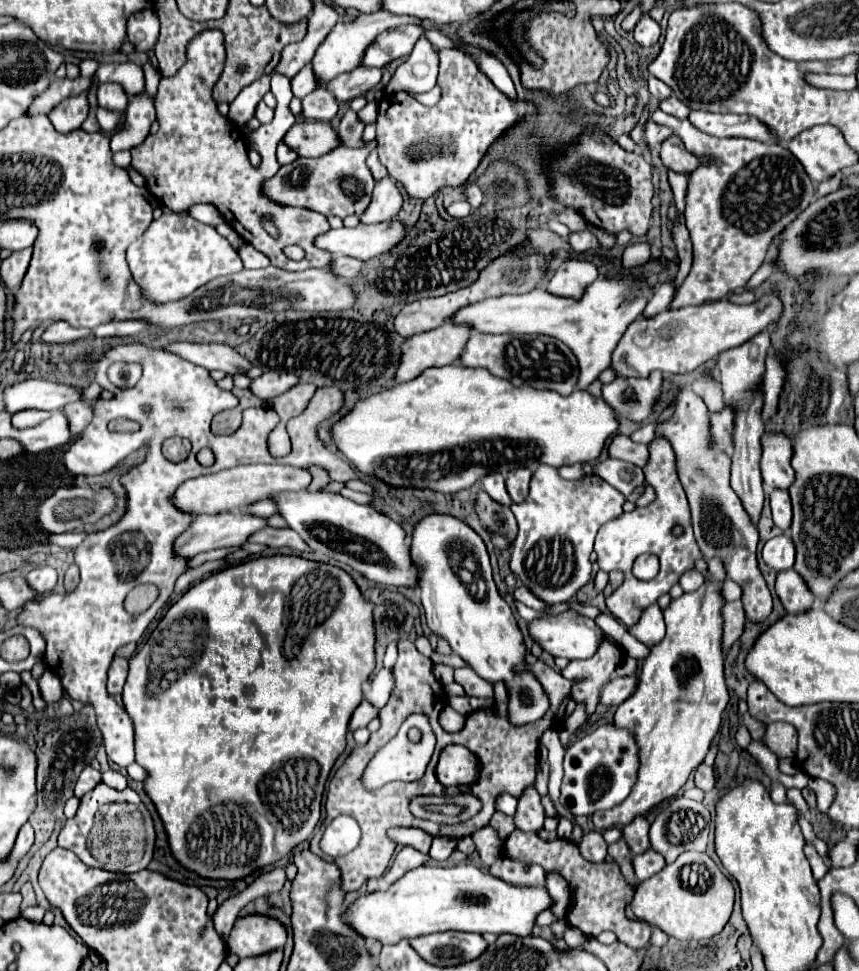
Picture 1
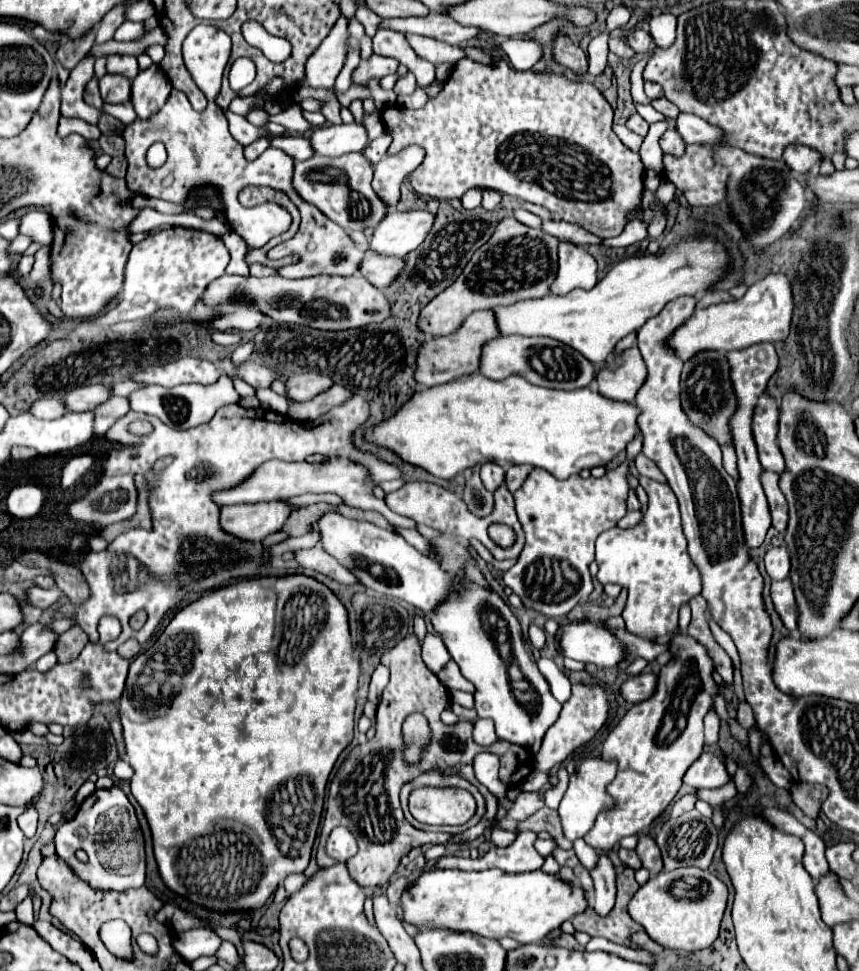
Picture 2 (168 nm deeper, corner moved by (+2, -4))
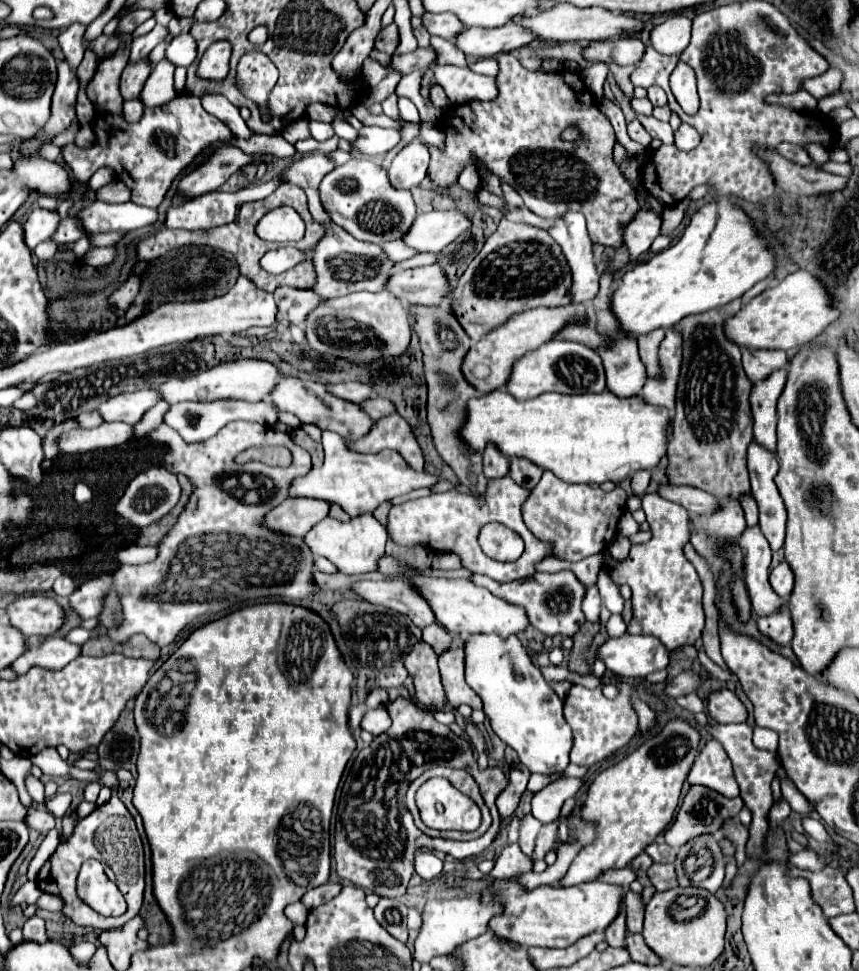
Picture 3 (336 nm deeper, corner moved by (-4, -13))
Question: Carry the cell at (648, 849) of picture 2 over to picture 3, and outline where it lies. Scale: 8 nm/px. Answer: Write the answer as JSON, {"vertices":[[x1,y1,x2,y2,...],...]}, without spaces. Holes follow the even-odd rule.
{"vertices":[[653,863,647,871,651,883,655,885,657,891,667,891,675,887,675,867,673,865,661,865,661,863]]}

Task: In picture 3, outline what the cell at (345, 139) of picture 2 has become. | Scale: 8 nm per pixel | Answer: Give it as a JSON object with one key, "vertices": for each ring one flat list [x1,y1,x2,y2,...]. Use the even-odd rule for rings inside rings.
{"vertices":[[361,127,357,139,351,143,351,147,363,155,375,157,385,155,389,149,393,149,399,143,399,131,397,129,381,129,381,127]]}

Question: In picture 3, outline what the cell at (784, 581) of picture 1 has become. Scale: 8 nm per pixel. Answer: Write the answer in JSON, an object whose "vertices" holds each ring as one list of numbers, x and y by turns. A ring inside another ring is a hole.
{"vertices":[[787,601,783,605,781,613,769,613,765,617,759,617,757,625,759,625,761,633,769,635,779,645,791,645,791,641,793,641,793,621,789,617]]}

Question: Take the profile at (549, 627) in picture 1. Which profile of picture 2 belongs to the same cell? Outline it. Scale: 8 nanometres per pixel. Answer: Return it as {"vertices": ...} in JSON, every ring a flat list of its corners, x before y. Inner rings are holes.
{"vertices":[[567,624,559,628,555,638,567,658,597,664,599,668,615,670,625,658,625,644,603,624]]}

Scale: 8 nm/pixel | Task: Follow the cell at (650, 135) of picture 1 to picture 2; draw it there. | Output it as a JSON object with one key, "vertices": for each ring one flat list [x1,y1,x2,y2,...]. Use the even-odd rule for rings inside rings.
{"vertices":[[633,114,633,116,625,122,625,126,627,126,629,130,633,130,635,134,639,134,639,136,645,136,647,130,649,130,649,124,647,124,639,114]]}

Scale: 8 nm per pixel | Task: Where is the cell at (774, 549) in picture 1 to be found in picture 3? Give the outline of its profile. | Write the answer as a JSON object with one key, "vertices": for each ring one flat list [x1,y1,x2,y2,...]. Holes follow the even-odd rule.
{"vertices":[[779,563,775,569,771,569,769,575,771,587,775,589,775,593,779,593,781,597,789,597,793,591,793,571,789,567,789,563]]}

